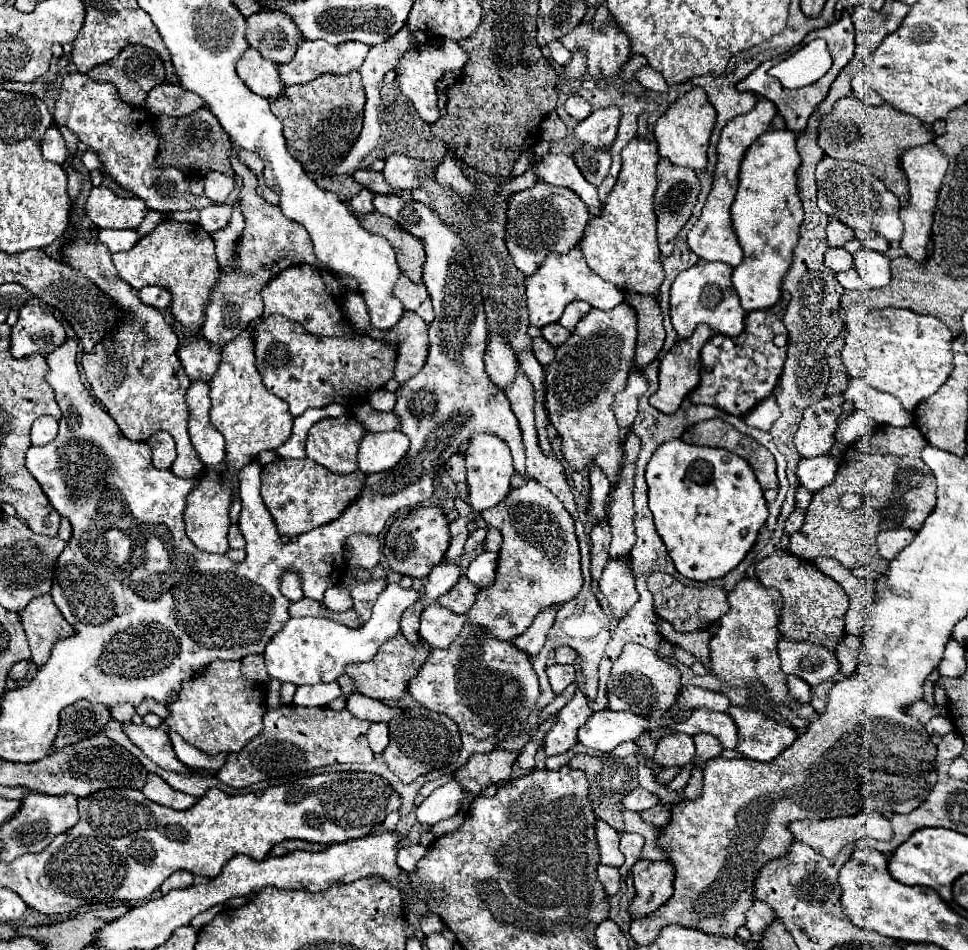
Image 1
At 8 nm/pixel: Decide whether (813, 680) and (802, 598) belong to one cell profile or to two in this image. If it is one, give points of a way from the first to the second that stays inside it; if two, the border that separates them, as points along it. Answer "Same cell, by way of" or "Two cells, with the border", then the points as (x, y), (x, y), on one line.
Two cells, with the border (783, 637), (793, 641), (808, 641), (817, 644), (818, 646), (823, 646), (835, 651)

